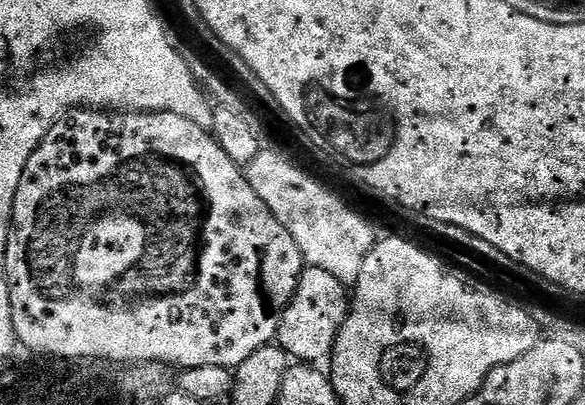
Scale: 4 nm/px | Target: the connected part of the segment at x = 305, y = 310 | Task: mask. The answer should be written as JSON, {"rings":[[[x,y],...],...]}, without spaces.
{"rings":[[[305,266],[304,271],[300,274],[298,285],[294,289],[292,300],[286,305],[280,318],[280,327],[276,331],[275,342],[282,348],[285,355],[293,360],[304,365],[320,365],[323,359],[325,362],[332,354],[338,333],[348,316],[349,306],[349,288],[342,281],[338,281],[338,277],[334,277],[334,273],[326,273],[326,269]]]}

